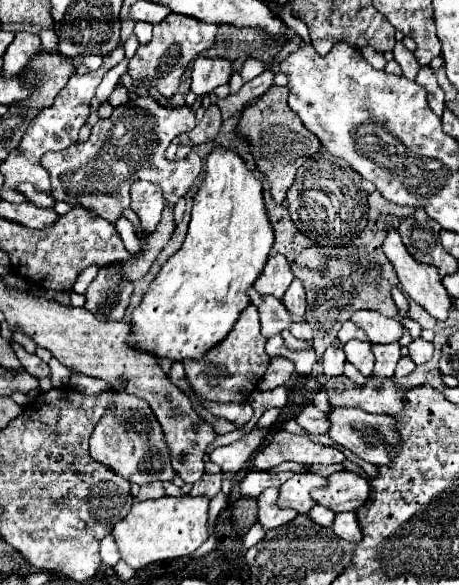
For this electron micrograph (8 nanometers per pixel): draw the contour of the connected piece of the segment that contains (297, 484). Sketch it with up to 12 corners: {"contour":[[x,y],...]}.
{"contour":[[294,473],[280,485],[278,505],[306,513],[310,491],[324,485],[316,473]]}

